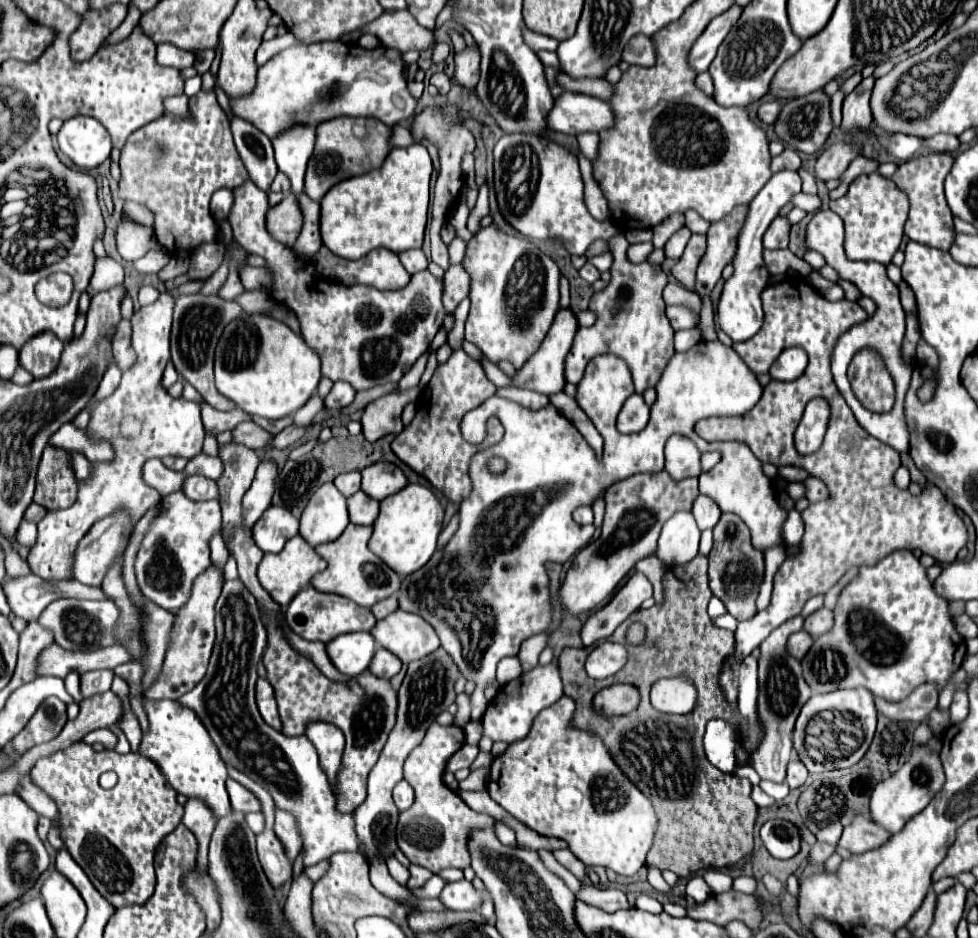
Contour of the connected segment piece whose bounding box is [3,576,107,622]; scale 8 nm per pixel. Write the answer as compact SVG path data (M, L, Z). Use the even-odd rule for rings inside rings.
M25 576L17 580L5 580L3 590L11 612L25 622L33 622L41 612L61 596L75 596L77 590L87 590L89 600L107 598L101 588L85 588L75 580L43 580L37 576Z

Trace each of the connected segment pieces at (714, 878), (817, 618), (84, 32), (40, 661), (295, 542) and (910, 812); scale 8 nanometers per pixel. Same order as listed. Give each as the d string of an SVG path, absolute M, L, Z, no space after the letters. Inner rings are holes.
M709 868L709 870L705 870L705 874L703 874L703 880L709 884L709 888L713 890L713 894L727 892L727 890L731 890L731 884L733 884L733 878L731 878L731 876L727 876L725 872L721 872L721 870L715 870L715 868Z
M819 608L817 612L813 612L811 616L805 618L805 626L803 626L803 628L805 628L813 638L817 638L817 636L825 634L827 630L831 630L831 626L833 626L833 612L827 610L827 608Z
M113 4L105 10L87 10L81 14L79 28L71 34L69 48L73 60L91 58L103 44L103 40L125 20L127 6Z
M57 644L47 646L37 658L37 676L65 678L69 672L89 672L99 668L113 670L117 664L129 662L131 656L123 646L99 648L93 652L71 652Z
M293 536L285 548L279 554L265 554L259 570L257 570L257 578L261 582L261 586L271 594L271 598L285 610L289 606L289 602L295 598L297 592L301 592L303 588L307 588L311 584L311 578L317 572L323 572L327 568L327 562L323 558L319 558L319 554L315 552L313 546L309 546L303 536Z
M919 746L913 750L911 758L903 764L899 772L895 772L891 778L879 782L871 796L871 818L879 826L883 826L887 832L897 834L903 830L907 820L921 812L931 798L939 792L939 788L945 782L945 774L939 762L939 754L933 754L927 750L927 746Z

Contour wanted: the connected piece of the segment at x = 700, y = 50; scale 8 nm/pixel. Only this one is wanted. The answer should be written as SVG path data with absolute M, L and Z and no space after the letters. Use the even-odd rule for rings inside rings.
M731 6L727 12L723 12L721 16L713 18L709 22L709 26L703 30L703 34L695 40L695 44L689 50L689 66L699 74L699 72L707 72L719 44L723 42L723 38L727 36L727 32L731 30L731 26L739 20L741 16L741 8L739 6Z

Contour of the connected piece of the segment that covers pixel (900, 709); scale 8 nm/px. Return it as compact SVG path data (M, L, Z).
M925 684L919 686L907 700L903 702L887 702L883 698L875 698L875 706L881 714L885 714L887 718L899 722L899 720L907 720L907 722L923 722L931 710L937 708L937 690L933 684Z

